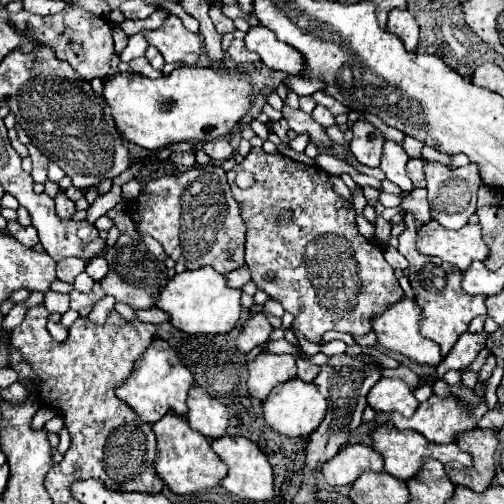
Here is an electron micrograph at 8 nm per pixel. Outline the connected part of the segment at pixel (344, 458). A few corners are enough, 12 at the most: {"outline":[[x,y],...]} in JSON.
{"outline":[[364,444],[346,446],[322,464],[332,486],[352,484],[364,470],[384,470]]}

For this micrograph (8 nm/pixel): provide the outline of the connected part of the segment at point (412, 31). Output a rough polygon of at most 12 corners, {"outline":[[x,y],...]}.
{"outline":[[392,10],[388,30],[408,52],[418,46],[418,24],[408,10]]}

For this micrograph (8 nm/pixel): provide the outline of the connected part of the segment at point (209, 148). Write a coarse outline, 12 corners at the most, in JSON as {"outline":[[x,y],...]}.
{"outline":[[226,138],[204,142],[202,150],[212,160],[232,156],[232,146]]}

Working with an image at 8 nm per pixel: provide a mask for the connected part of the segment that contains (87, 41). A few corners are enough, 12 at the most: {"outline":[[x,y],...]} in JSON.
{"outline":[[86,10],[18,12],[12,24],[84,78],[106,78],[114,42]]}

